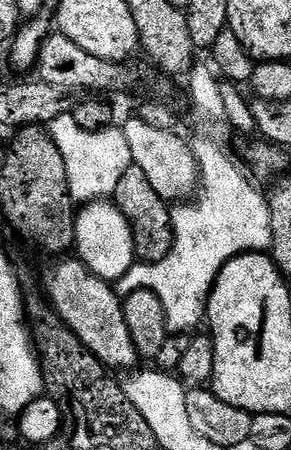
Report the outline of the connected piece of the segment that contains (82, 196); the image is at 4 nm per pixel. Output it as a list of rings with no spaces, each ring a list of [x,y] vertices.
[[[69,115],[51,122],[50,132],[58,151],[62,151],[62,159],[66,159],[66,175],[73,202],[91,203],[111,198],[122,175],[126,175],[132,165],[130,143],[126,143],[123,128],[113,127],[97,133],[82,131],[82,127],[78,127]]]

